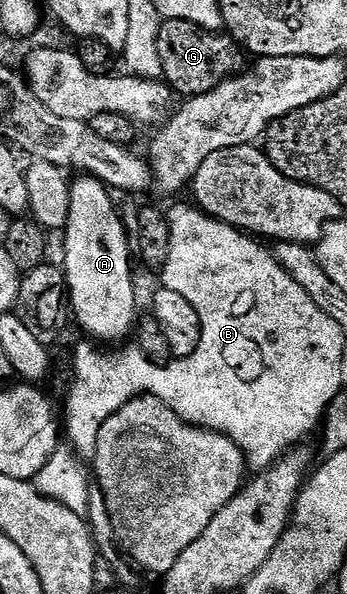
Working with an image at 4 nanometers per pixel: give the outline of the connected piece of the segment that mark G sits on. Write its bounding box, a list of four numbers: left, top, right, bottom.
[156,18,248,99]

